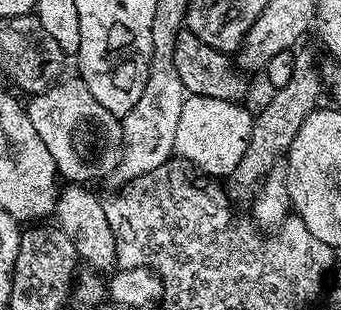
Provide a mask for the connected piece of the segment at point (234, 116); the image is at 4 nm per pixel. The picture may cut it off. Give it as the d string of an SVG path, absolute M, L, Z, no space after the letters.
M187 95L180 123L176 126L175 153L211 178L225 178L244 158L252 134L254 116L241 103L207 96Z

